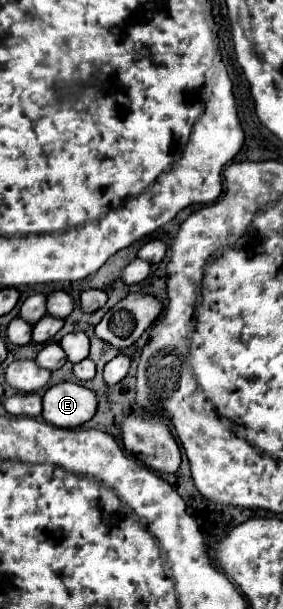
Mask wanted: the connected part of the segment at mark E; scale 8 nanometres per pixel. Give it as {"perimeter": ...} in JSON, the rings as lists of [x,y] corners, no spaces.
{"perimeter":[[[61,382],[43,394],[43,418],[59,428],[77,428],[97,410],[97,396],[79,384]]]}

